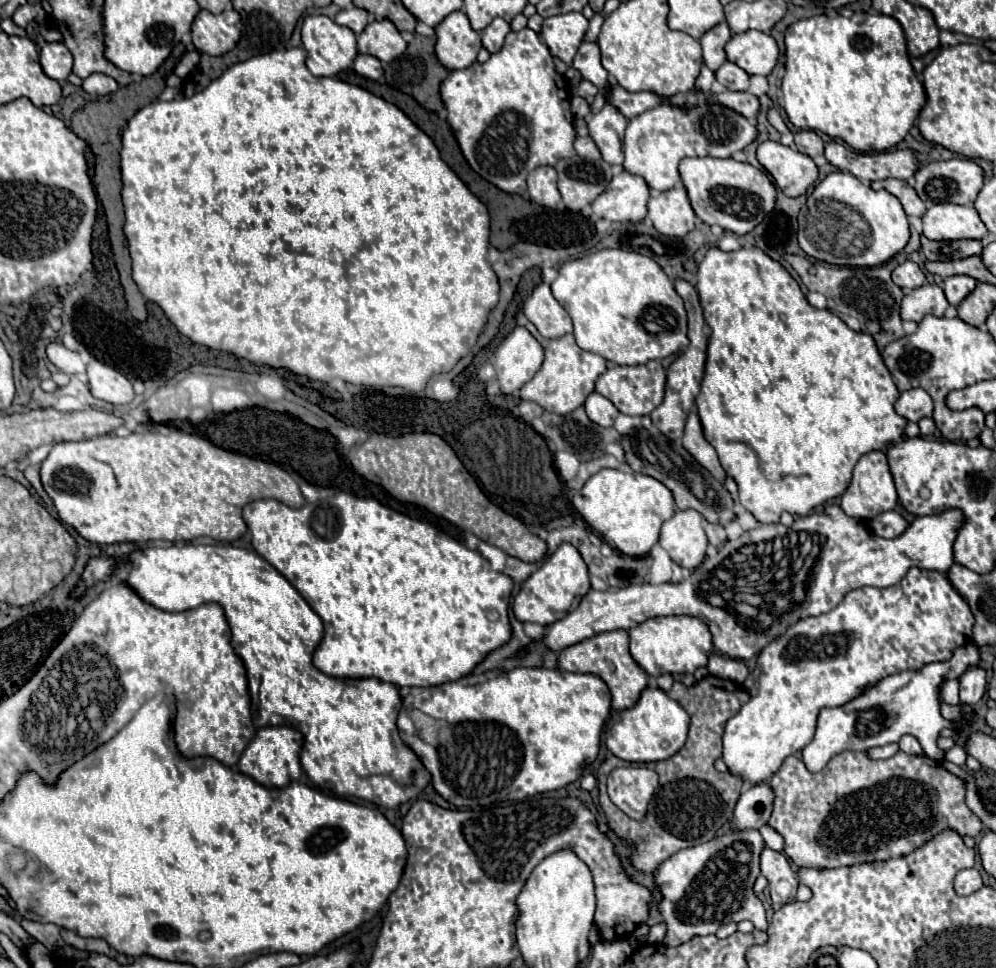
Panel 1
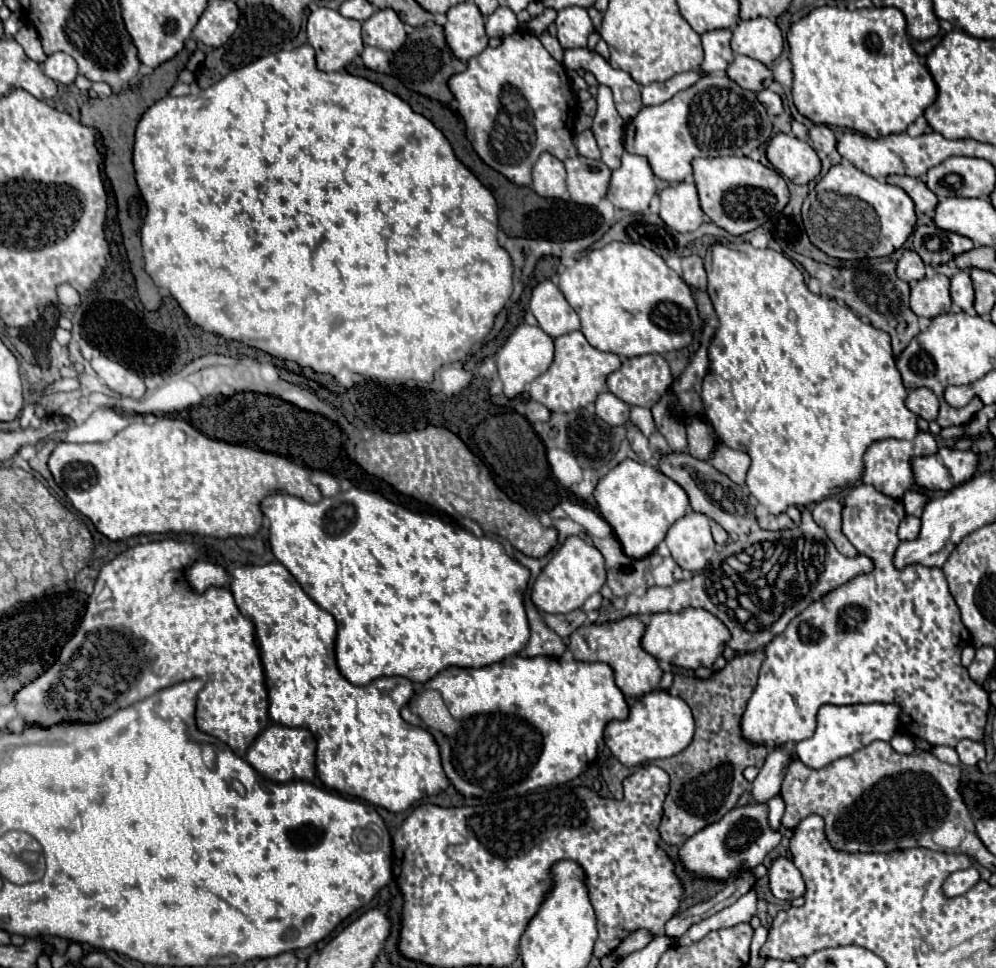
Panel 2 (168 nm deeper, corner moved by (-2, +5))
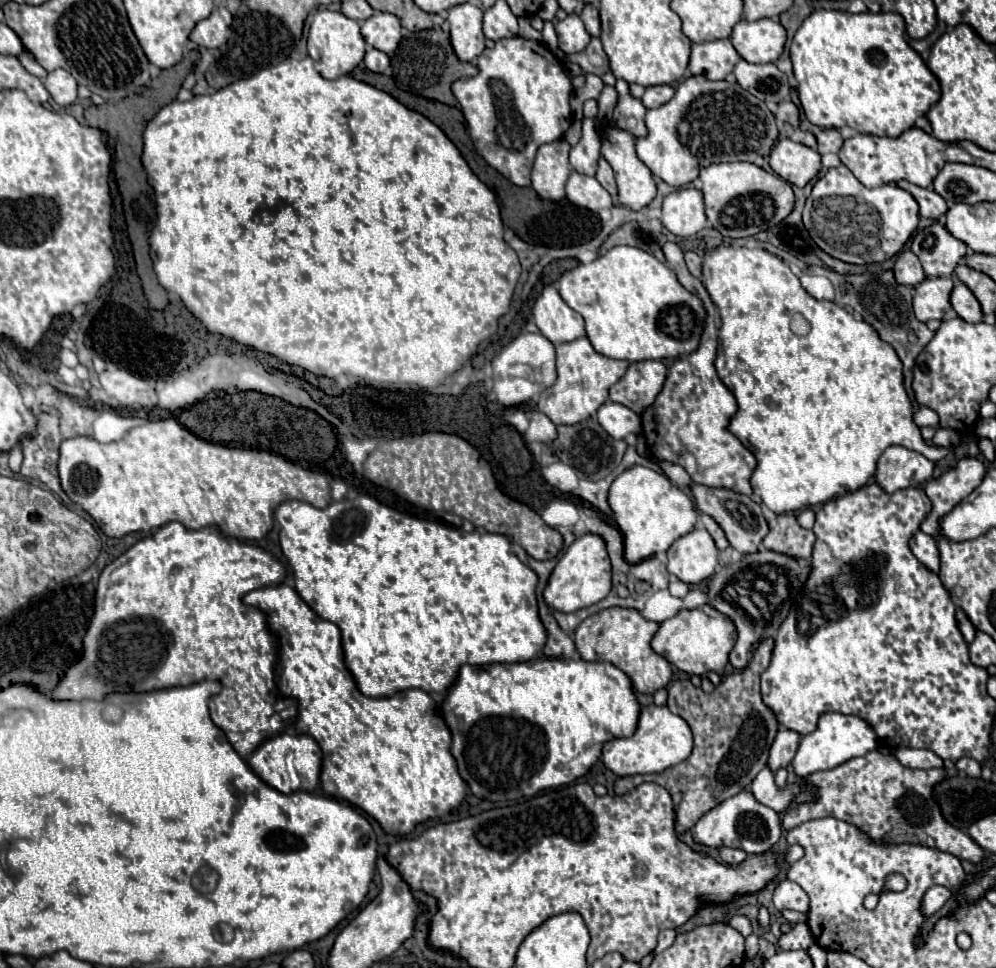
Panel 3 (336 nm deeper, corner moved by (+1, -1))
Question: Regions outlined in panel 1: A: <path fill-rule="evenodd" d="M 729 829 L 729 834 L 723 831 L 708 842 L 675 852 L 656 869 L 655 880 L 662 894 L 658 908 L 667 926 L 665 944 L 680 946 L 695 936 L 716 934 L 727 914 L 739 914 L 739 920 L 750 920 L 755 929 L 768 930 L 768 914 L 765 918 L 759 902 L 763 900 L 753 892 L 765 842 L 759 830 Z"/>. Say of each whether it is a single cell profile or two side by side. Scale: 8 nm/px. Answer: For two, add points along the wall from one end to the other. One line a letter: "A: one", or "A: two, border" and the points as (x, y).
A: one

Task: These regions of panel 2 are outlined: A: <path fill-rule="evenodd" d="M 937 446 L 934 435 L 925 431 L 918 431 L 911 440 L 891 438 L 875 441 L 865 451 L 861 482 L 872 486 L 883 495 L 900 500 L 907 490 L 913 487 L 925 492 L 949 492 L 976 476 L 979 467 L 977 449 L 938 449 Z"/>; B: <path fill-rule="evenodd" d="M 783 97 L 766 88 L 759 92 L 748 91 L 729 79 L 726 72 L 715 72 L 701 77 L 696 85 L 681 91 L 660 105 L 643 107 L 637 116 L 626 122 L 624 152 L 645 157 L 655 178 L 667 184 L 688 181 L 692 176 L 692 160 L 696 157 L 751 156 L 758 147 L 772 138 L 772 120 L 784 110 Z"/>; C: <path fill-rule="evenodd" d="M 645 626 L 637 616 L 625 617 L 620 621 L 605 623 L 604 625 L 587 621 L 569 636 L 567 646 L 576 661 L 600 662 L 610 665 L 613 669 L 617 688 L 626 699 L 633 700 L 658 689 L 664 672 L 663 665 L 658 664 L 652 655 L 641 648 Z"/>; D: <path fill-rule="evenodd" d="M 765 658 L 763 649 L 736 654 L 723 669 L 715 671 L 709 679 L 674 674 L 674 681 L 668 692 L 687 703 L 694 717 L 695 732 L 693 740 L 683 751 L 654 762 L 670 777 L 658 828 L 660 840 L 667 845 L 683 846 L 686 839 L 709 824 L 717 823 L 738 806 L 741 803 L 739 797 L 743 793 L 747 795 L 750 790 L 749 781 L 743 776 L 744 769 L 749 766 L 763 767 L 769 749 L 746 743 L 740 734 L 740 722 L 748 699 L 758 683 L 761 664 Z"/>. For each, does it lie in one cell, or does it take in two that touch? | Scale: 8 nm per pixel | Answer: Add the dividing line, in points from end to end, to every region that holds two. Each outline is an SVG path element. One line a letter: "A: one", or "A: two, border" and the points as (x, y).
A: two, border (938, 450), (931, 454), (915, 456), (909, 462), (914, 486)
B: two, border (756, 92), (756, 98), (772, 119)
C: one
D: one

